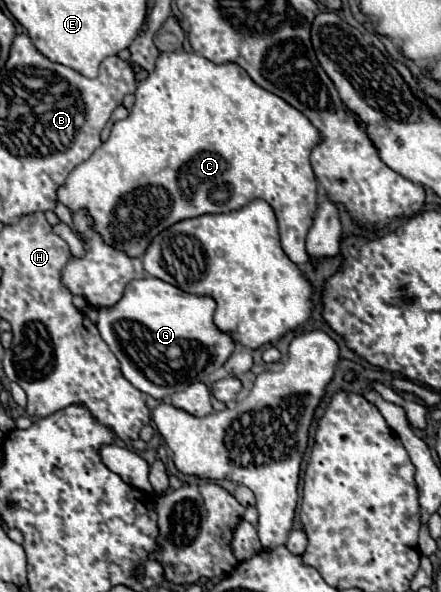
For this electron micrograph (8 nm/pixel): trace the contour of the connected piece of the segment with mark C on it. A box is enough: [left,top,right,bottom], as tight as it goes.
[58,53,320,265]

